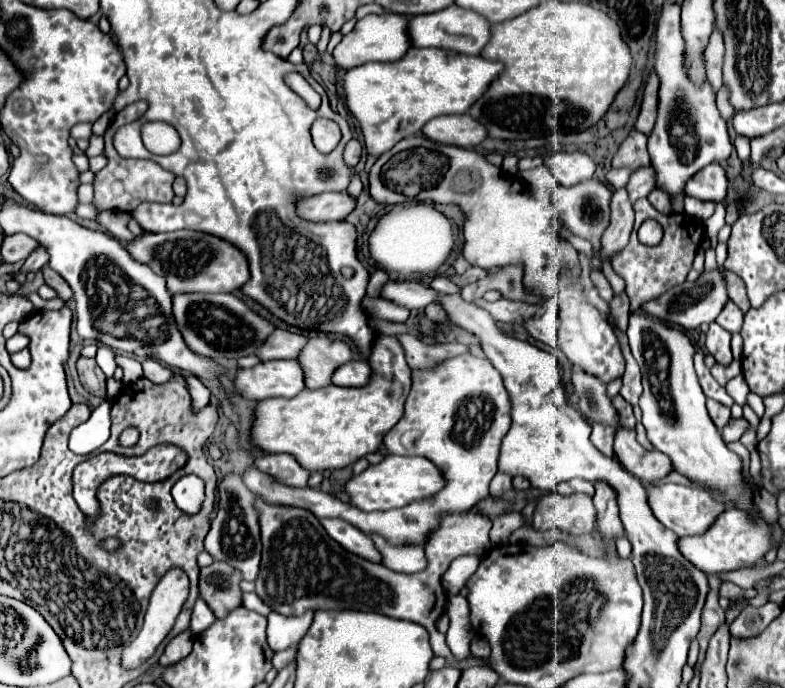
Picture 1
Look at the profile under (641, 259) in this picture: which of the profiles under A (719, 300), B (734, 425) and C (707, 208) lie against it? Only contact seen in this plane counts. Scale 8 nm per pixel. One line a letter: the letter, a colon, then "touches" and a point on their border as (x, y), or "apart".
A: touches (661, 293)
B: apart
C: touches (693, 217)

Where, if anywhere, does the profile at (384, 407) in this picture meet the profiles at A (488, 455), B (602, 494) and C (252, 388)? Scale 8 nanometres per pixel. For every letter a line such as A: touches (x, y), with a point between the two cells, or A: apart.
A: touches (403, 406)
B: apart
C: touches (283, 397)

